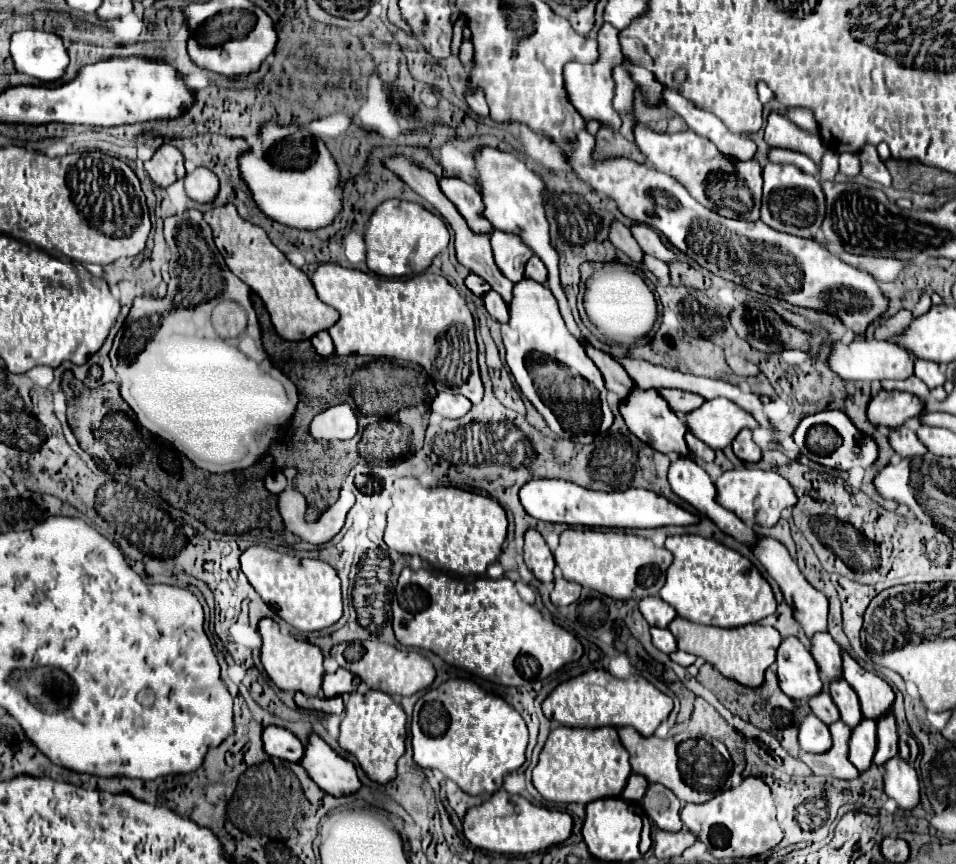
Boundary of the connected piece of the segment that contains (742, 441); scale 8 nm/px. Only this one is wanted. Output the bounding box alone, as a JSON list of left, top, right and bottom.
[732,430,760,462]

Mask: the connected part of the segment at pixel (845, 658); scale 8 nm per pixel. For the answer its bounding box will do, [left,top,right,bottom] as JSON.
[842,652,894,720]

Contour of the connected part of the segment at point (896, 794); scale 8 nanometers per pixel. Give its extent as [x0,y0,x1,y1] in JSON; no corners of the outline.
[884,756,920,810]

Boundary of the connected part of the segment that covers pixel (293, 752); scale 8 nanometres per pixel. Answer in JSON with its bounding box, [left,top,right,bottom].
[262,726,304,762]

